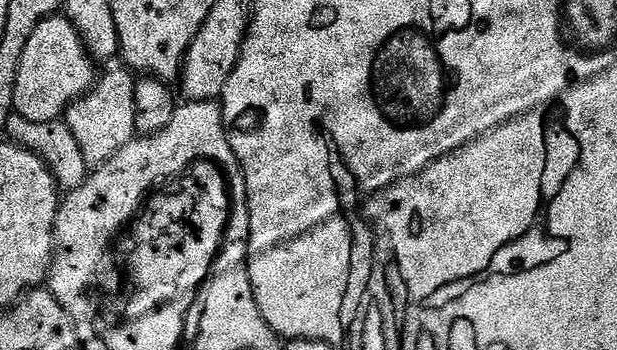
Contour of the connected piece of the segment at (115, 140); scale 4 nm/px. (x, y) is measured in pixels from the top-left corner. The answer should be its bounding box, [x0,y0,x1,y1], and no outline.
[64,68,135,168]

